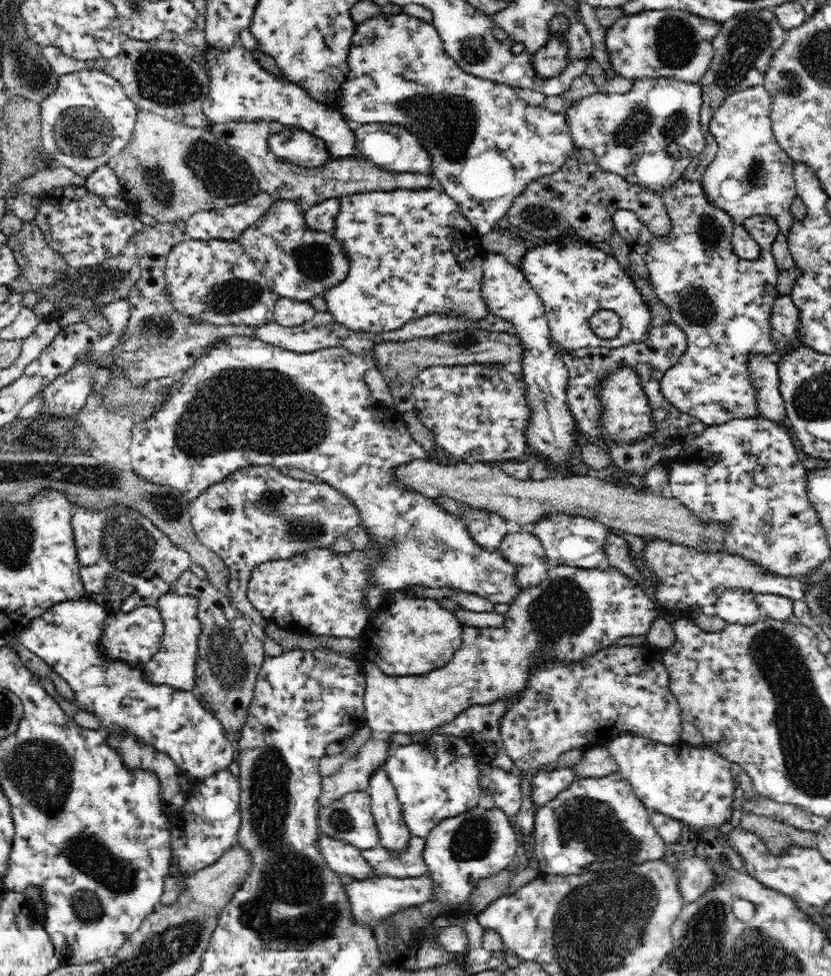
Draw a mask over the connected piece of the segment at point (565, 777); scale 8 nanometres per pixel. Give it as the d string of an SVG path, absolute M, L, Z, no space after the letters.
M572 767L537 771L531 780L532 804L540 808L549 800L556 798L565 789L568 789L578 779Z

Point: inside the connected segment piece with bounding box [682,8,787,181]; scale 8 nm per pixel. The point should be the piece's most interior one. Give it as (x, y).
(743, 47)

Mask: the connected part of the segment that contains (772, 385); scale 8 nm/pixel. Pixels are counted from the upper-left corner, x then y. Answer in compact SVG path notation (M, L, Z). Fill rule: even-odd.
M750 354L748 367L752 385L756 389L758 417L786 425L785 402L779 391L780 375L777 364L763 354Z

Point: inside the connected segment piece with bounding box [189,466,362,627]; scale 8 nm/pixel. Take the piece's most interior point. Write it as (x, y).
(259, 514)

